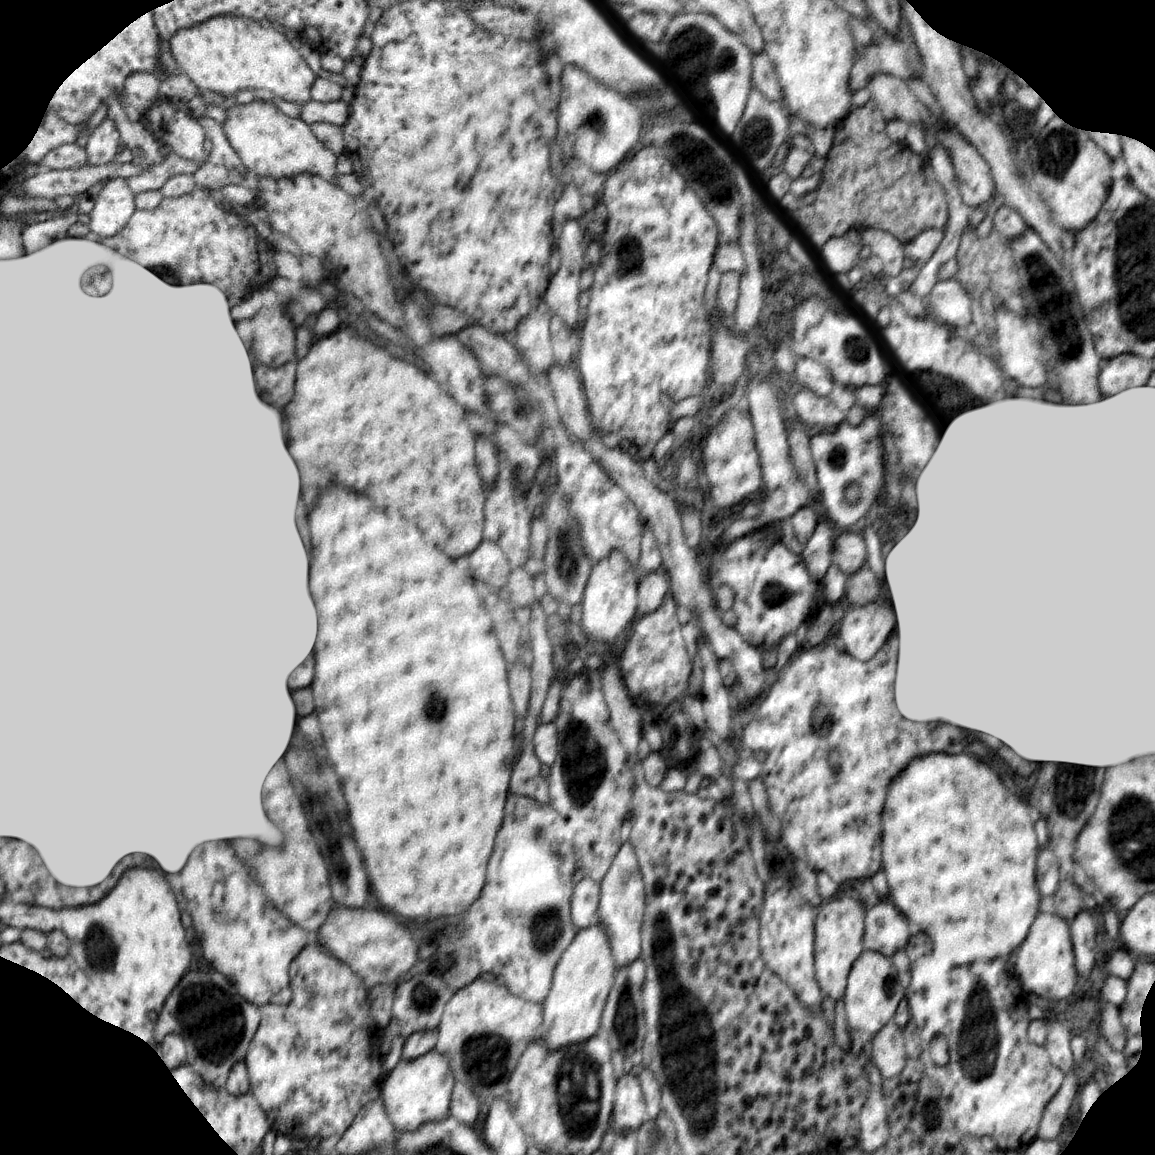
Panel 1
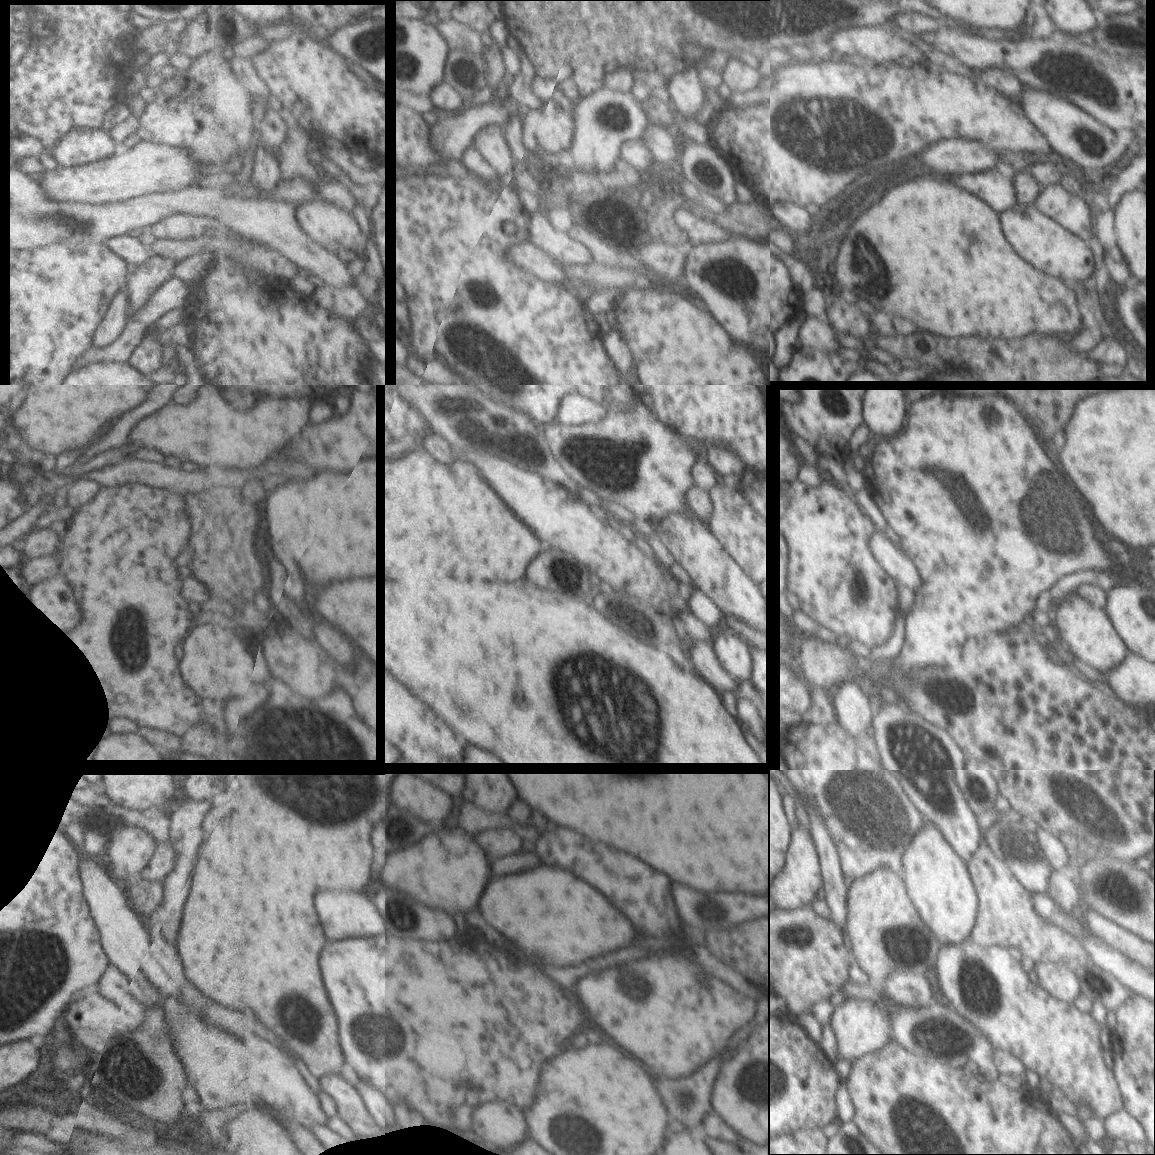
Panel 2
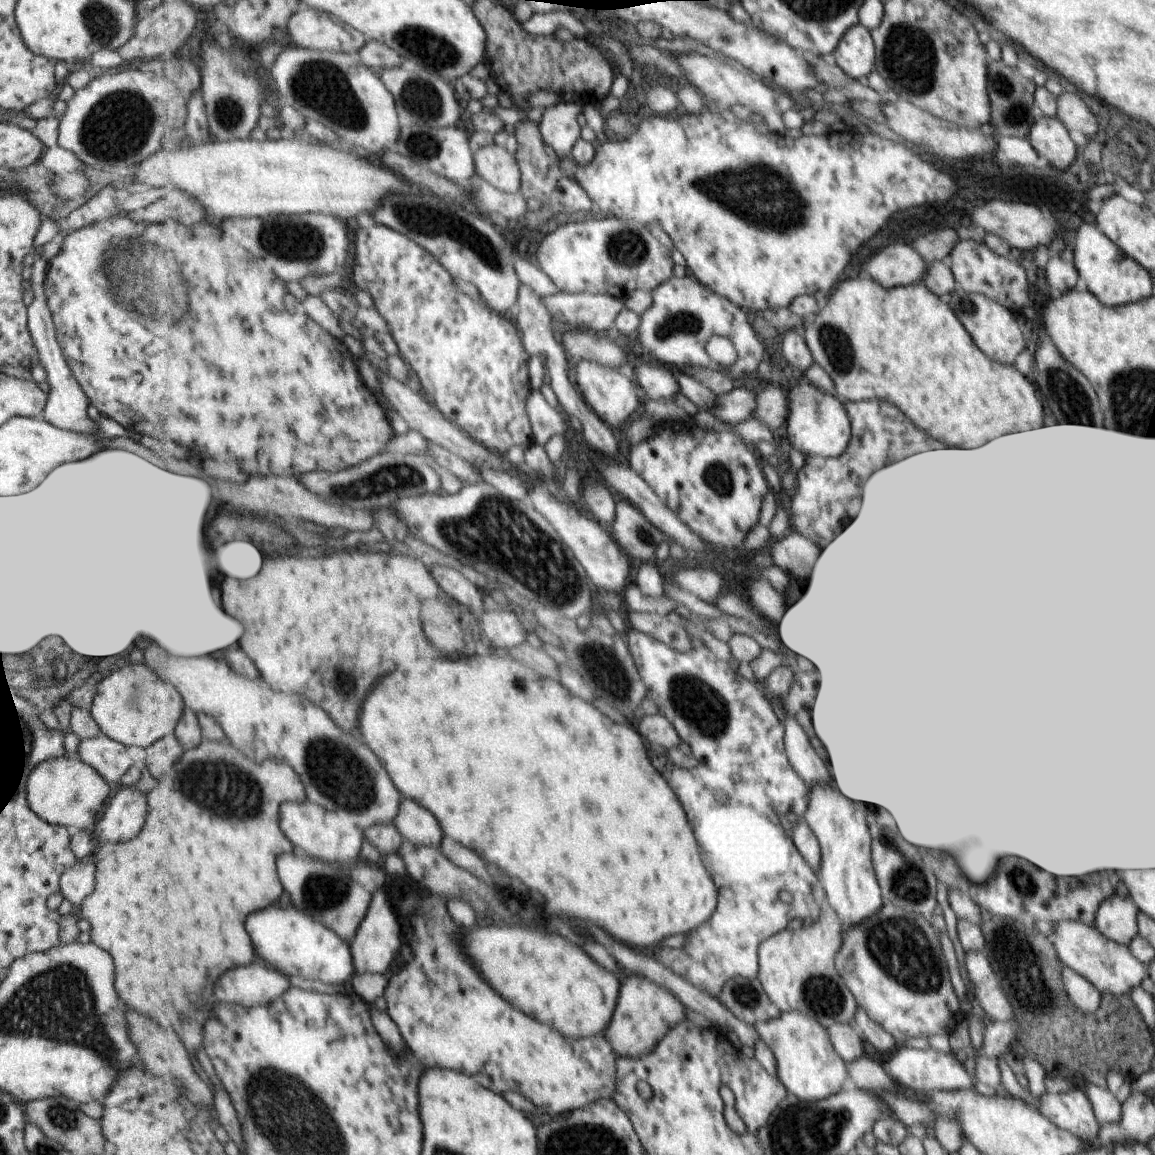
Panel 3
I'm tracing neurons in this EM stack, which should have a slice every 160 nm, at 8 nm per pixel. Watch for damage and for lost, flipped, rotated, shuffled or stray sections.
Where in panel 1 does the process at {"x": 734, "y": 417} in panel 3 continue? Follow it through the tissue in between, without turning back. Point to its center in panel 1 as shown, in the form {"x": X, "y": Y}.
{"x": 849, "y": 555}

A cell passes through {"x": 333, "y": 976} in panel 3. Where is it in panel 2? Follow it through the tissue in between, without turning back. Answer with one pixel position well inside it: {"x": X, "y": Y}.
{"x": 448, "y": 870}

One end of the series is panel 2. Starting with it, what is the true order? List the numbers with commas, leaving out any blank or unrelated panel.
2, 1, 3

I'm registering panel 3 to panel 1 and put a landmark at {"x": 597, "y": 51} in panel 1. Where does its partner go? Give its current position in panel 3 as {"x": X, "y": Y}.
{"x": 240, "y": 193}

